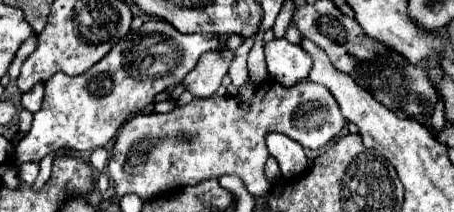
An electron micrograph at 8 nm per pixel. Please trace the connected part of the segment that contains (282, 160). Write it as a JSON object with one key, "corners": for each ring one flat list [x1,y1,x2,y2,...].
{"corners":[[270,131,264,135,268,153,278,161,284,177,296,177,308,169,308,157,304,153,304,147,284,133]]}

